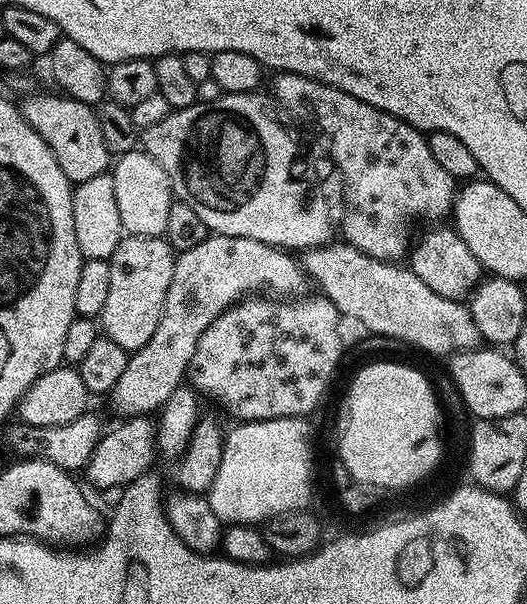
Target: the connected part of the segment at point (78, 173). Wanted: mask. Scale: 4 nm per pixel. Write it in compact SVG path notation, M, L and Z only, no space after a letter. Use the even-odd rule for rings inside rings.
M41 92L38 96L29 96L25 101L20 101L19 107L25 121L35 129L39 138L43 138L43 142L47 142L47 146L51 146L59 162L59 170L67 174L70 184L76 186L87 182L87 178L109 172L111 153L103 138L96 111L90 105L72 100L69 96L56 95Z

